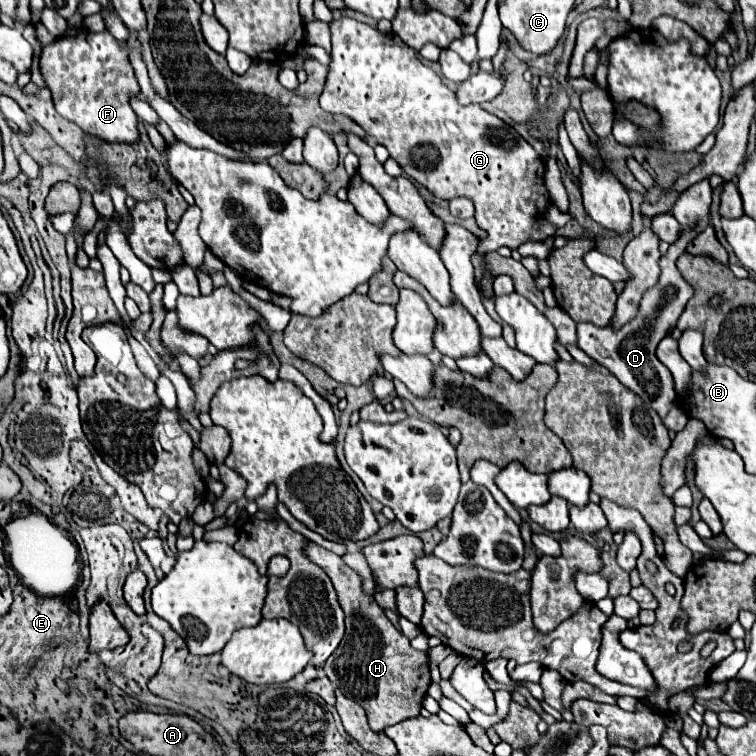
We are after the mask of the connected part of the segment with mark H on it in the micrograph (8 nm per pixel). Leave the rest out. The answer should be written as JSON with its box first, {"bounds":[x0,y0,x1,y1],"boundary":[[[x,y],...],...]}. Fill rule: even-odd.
{"bounds":[306,542,430,732],"boundary":[[[314,542],[308,544],[306,554],[312,562],[328,572],[346,616],[346,634],[342,644],[324,664],[324,672],[330,682],[366,710],[370,728],[374,732],[382,732],[386,726],[418,716],[430,686],[428,656],[410,646],[410,640],[398,628],[394,628],[384,610],[376,604],[374,596],[364,594],[360,574],[346,566],[340,556]]]}

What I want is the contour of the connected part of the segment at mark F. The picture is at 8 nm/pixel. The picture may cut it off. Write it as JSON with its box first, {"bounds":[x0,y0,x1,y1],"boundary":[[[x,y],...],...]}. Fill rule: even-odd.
{"bounds":[40,28,140,142],"boundary":[[[82,28],[76,38],[58,38],[42,50],[40,72],[52,90],[56,112],[78,124],[86,134],[104,142],[138,140],[136,114],[130,106],[130,96],[138,94],[140,88],[128,62],[128,52],[110,36],[108,30],[94,34]]]}

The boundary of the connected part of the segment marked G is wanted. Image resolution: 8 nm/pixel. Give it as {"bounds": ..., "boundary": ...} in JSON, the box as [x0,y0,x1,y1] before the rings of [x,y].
{"bounds":[320,18,558,252],"boundary":[[[352,18],[334,20],[330,24],[330,32],[332,62],[320,106],[326,112],[350,116],[366,130],[368,136],[388,148],[390,158],[402,166],[408,178],[426,186],[436,198],[470,198],[474,202],[476,224],[488,232],[486,240],[480,242],[480,252],[494,252],[502,246],[516,250],[524,242],[542,242],[556,236],[558,228],[544,218],[550,206],[550,194],[544,186],[544,160],[512,126],[494,114],[488,114],[480,106],[458,104],[456,94],[440,80],[440,76],[424,66],[416,52],[400,42],[392,32],[382,34]]]}

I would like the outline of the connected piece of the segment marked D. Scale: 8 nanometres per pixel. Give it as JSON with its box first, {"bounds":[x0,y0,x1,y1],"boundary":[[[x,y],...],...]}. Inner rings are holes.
{"bounds":[576,228,698,418],"boundary":[[[684,228],[680,240],[672,244],[668,252],[660,258],[658,262],[662,270],[660,280],[654,288],[650,288],[642,296],[640,310],[634,320],[630,320],[618,330],[614,330],[610,324],[604,328],[588,324],[588,322],[576,324],[578,348],[584,350],[590,358],[594,358],[598,364],[606,366],[622,384],[626,384],[626,388],[636,392],[648,406],[652,406],[660,414],[660,418],[664,418],[668,410],[678,404],[678,396],[674,390],[674,380],[672,380],[670,370],[656,358],[656,346],[664,336],[668,336],[674,330],[690,296],[694,296],[694,288],[690,288],[690,284],[682,278],[682,274],[676,268],[676,258],[686,250],[688,242],[694,240],[696,234],[698,234],[696,228],[694,230]]]}

